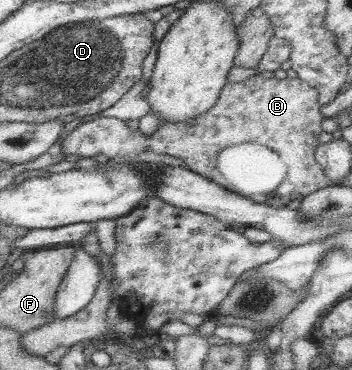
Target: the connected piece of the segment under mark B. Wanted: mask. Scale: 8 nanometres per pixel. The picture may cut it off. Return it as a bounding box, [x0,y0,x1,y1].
[60,74,330,208]

